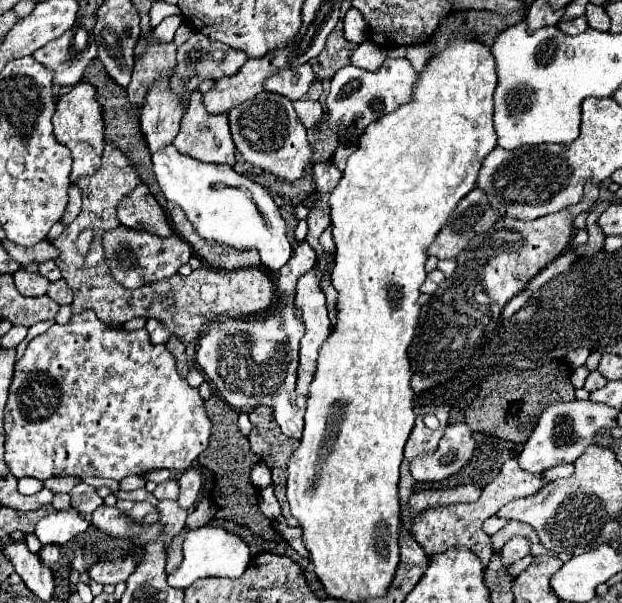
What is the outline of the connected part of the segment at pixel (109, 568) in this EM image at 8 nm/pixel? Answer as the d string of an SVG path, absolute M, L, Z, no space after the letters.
M126 556L114 562L96 562L94 566L90 566L88 574L92 580L100 582L100 584L118 584L124 582L136 568L136 558L134 556Z

